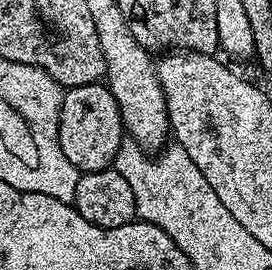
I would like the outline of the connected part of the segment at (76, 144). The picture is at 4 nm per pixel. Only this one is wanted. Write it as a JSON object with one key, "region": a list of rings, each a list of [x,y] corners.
{"region":[[[104,82],[70,87],[62,94],[57,136],[63,157],[67,157],[78,171],[84,173],[112,168],[115,153],[119,153],[121,148],[123,128],[119,105]]]}

